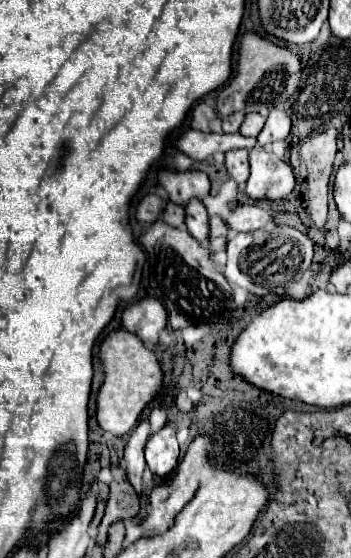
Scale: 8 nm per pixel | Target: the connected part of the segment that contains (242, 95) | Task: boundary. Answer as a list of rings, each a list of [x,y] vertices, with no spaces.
[[[246,33],[238,47],[238,69],[234,77],[220,89],[216,97],[216,113],[220,119],[230,113],[252,113],[262,107],[270,107],[288,99],[294,99],[298,87],[292,87],[292,79],[300,75],[300,59],[288,47],[274,45],[256,33]]]

